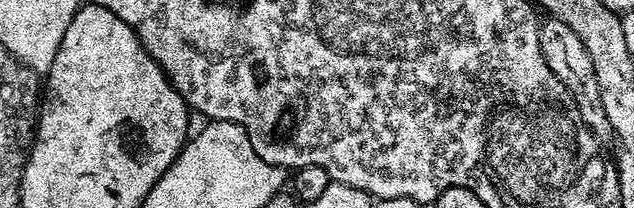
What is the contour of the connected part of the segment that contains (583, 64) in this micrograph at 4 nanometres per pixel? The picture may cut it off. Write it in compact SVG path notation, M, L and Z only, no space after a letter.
M551 16L547 17L539 25L539 28L541 53L544 54L549 69L556 74L560 82L563 82L565 89L572 95L584 124L592 130L600 142L611 141L614 137L614 131L611 128L608 114L605 113L604 102L601 101L600 84L597 81L596 70L593 69L588 52L584 50L583 42L568 26L564 25L564 22Z

